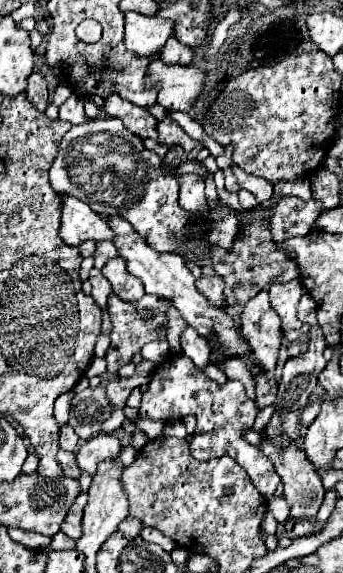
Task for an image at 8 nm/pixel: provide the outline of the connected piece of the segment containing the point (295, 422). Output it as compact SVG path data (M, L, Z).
M305 294L299 302L299 320L303 324L309 324L309 348L305 353L299 354L296 357L290 358L284 365L282 378L279 383L279 392L277 392L277 402L275 402L275 412L269 420L267 426L267 438L271 438L271 442L275 442L277 446L283 444L283 434L289 438L289 442L297 442L301 438L301 410L305 408L313 388L318 384L318 377L325 368L327 362L324 359L323 351L327 347L323 332L317 324L317 305L313 302L313 298L309 298L309 294Z

